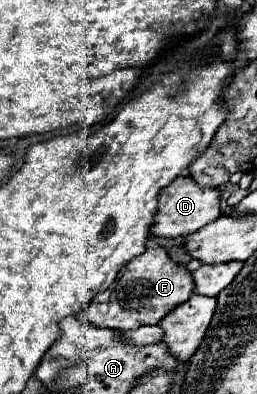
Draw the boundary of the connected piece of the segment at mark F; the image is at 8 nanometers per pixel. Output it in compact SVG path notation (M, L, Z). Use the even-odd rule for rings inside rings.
M149 247L143 255L131 259L119 271L113 287L97 293L91 299L91 303L79 313L79 319L97 327L131 331L141 325L159 323L169 311L185 303L193 295L193 291L195 287L191 271L185 265L173 261L165 247Z

